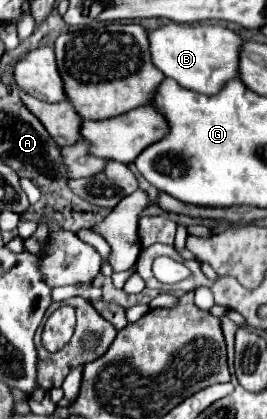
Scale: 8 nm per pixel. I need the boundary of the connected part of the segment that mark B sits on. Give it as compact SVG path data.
M166 24L162 28L148 32L150 52L154 66L168 78L174 78L180 86L202 92L216 94L226 82L238 78L240 50L244 40L230 28L220 24Z

